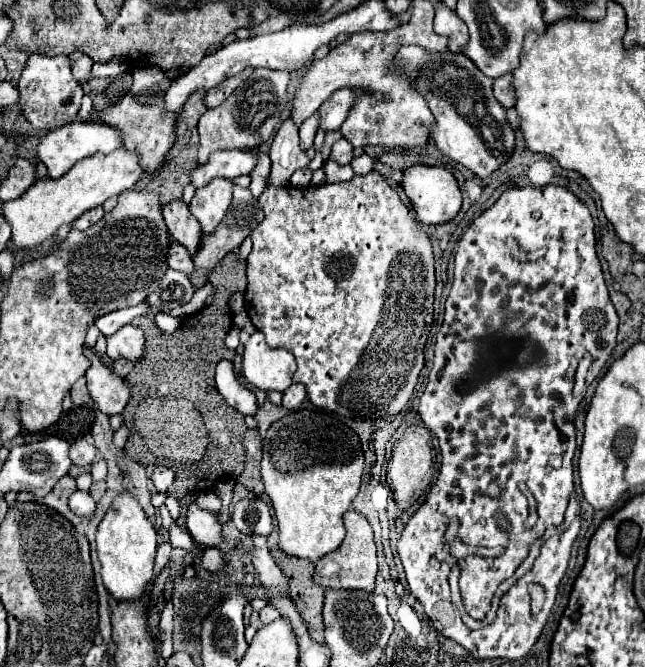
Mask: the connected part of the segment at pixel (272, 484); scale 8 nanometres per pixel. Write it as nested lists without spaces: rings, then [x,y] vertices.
[[[300,409],[290,413],[284,419],[278,419],[270,425],[264,441],[262,441],[264,457],[262,457],[262,481],[264,491],[272,501],[278,531],[280,531],[280,549],[288,555],[302,557],[308,561],[318,561],[326,553],[332,553],[344,541],[344,513],[348,511],[352,499],[360,491],[362,473],[364,473],[364,453],[360,439],[354,429],[346,427],[338,421],[336,415],[322,409]]]

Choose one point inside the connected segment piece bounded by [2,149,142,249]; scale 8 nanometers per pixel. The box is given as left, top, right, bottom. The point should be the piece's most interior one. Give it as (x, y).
(50, 203)

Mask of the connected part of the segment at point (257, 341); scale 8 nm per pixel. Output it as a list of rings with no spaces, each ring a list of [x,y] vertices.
[[[256,331],[254,335],[250,335],[248,343],[244,345],[246,351],[242,355],[242,375],[258,389],[262,391],[280,391],[284,393],[290,385],[292,385],[292,375],[296,371],[296,359],[290,351],[286,349],[270,349],[264,341],[264,335],[260,331]]]

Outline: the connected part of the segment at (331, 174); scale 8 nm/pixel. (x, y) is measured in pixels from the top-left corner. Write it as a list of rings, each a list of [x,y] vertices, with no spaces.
[[[328,159],[324,163],[324,173],[326,173],[326,183],[340,183],[340,181],[352,179],[352,175],[354,175],[350,165],[338,165],[332,159]]]

